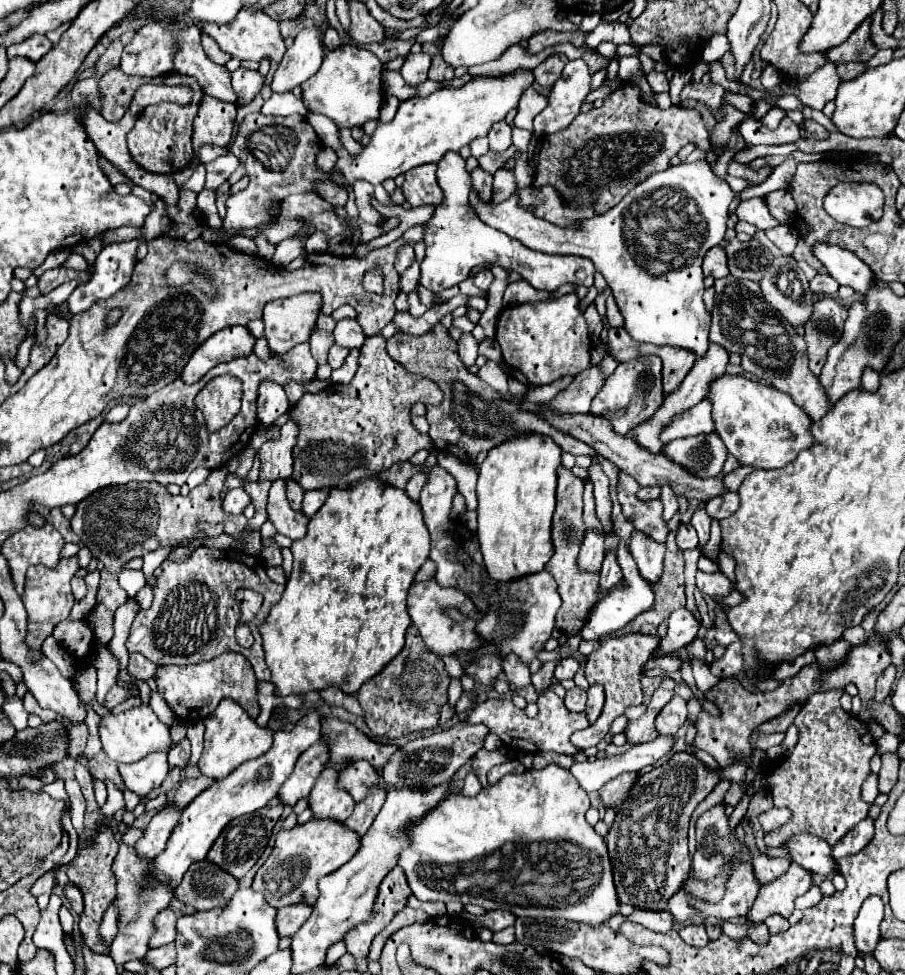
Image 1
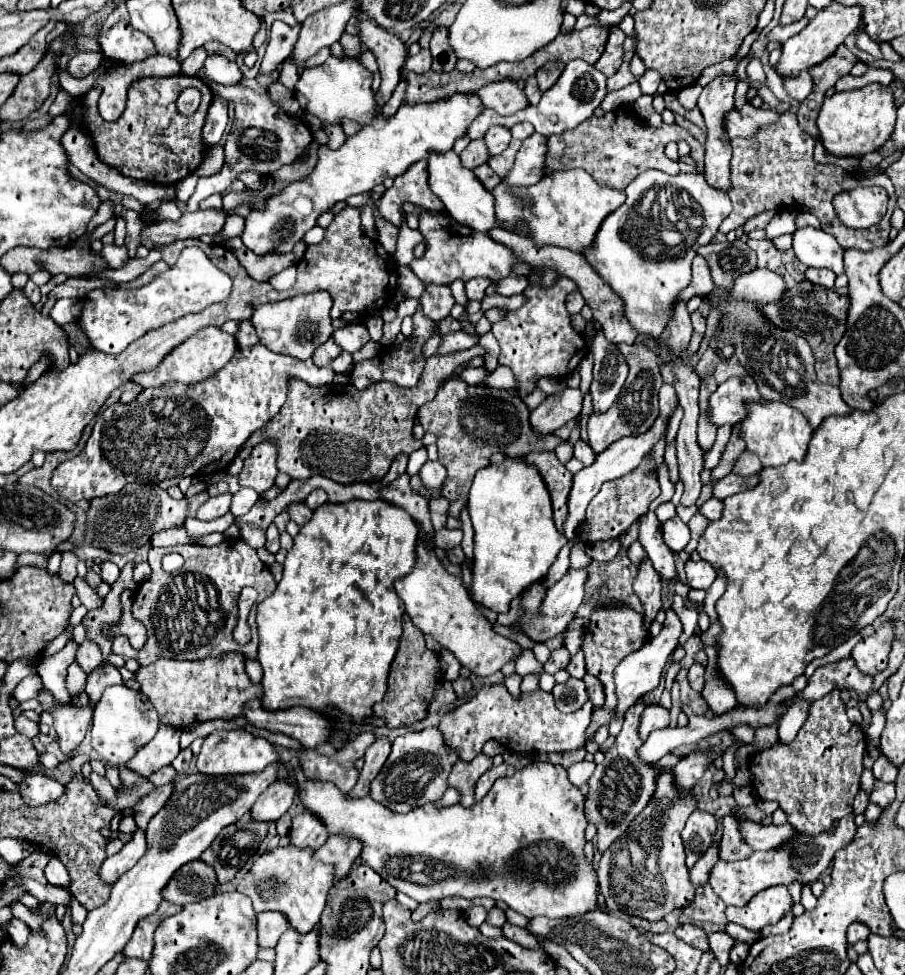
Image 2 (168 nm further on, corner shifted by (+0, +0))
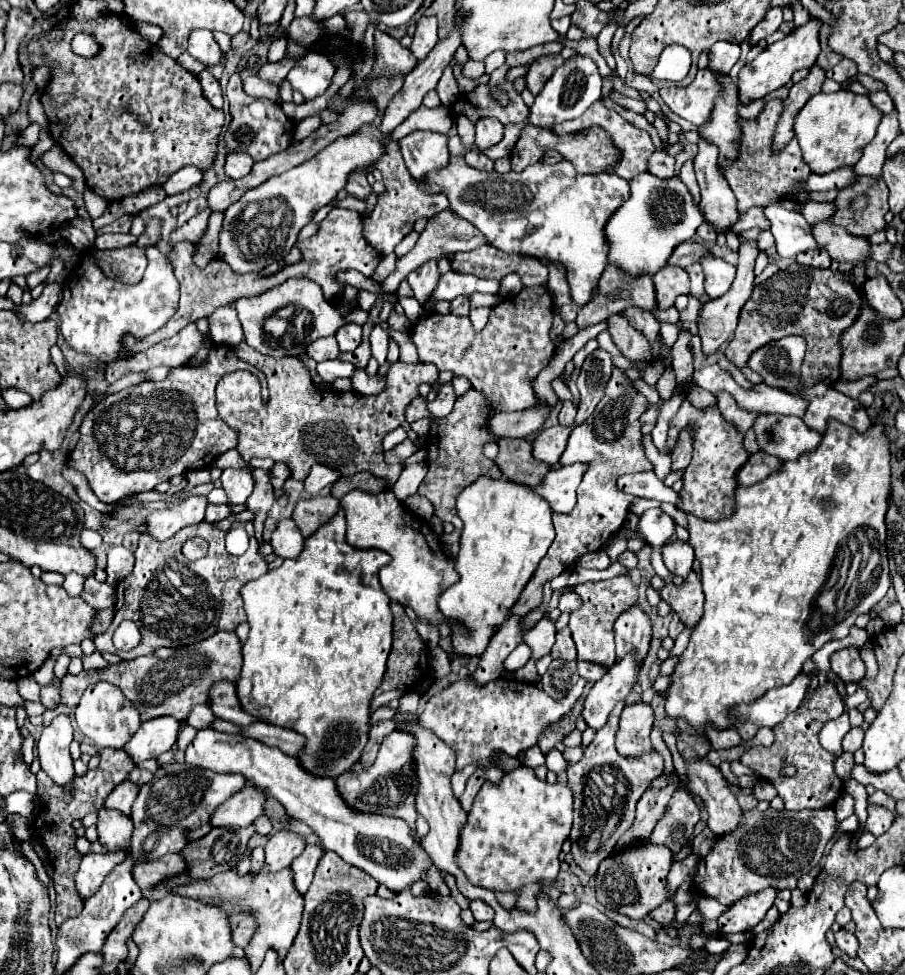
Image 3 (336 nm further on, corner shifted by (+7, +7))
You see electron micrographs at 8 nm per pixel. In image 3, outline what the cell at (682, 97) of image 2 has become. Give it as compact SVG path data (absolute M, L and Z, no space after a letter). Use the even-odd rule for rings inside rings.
M699 70L693 84L687 88L667 88L659 90L661 100L681 118L695 126L709 120L715 98L721 94L721 86L709 74L709 70Z

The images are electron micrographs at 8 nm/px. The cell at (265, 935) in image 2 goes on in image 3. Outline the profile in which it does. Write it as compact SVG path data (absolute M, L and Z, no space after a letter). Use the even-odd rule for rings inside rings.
M231 914L229 924L231 924L233 944L245 948L249 944L249 938L253 936L253 918L245 918L243 914Z

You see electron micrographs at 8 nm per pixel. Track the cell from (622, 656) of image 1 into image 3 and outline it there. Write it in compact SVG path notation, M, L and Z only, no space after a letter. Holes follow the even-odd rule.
M617 576L603 582L585 582L573 588L579 596L583 606L571 612L569 628L573 632L573 640L577 646L577 660L597 662L605 666L615 664L615 642L613 642L613 624L619 614L627 612L637 602L637 588L629 580L629 576Z

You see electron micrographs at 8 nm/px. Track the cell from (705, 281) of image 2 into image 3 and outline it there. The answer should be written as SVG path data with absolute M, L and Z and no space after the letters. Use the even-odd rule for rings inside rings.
M665 266L653 276L653 286L655 286L655 298L657 298L655 310L665 310L673 306L679 294L689 292L689 276L683 268Z

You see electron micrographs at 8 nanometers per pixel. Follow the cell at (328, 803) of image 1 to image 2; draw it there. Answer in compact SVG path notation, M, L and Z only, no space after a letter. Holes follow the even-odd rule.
M304 809L300 815L292 819L290 833L292 833L292 845L308 845L314 849L322 847L330 837L324 821L310 809Z

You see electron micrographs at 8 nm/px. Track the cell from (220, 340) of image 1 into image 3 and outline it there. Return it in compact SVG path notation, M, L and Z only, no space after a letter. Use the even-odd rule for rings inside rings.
M189 324L179 334L171 336L167 340L161 340L159 344L133 354L131 358L115 360L101 368L103 368L105 380L111 384L127 372L141 372L141 370L149 370L153 366L175 368L175 366L187 364L201 346L203 346L203 334L197 332L195 324Z

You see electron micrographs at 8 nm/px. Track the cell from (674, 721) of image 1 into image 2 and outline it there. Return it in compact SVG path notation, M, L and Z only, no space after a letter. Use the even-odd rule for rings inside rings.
M650 705L640 721L640 737L646 739L650 735L650 731L660 729L660 727L668 727L670 725L670 711L662 705Z

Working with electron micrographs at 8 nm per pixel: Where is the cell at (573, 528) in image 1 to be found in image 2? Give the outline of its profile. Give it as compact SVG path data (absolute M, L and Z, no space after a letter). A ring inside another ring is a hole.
M528 453L524 457L528 463L534 463L548 485L552 505L554 505L554 523L560 533L564 533L564 521L568 517L568 495L572 489L574 475L556 459L554 453Z

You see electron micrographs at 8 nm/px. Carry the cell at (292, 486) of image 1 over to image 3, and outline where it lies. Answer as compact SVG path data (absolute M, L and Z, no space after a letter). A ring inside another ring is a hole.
M313 496L299 500L293 510L293 520L301 534L307 538L317 528L327 524L339 512L339 500L333 496Z

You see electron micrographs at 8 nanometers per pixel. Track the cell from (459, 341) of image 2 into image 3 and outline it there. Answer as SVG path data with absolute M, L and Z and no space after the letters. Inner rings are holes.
M537 286L533 290L523 288L517 296L495 306L481 332L473 330L468 316L431 312L413 324L409 338L417 346L421 362L435 364L439 372L449 370L453 376L467 378L471 388L481 392L493 410L519 412L541 404L531 384L555 354L555 344L549 336L551 322L551 294L547 286Z

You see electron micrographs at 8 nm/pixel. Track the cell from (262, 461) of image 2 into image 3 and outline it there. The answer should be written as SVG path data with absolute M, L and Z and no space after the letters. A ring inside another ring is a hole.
M225 470L221 474L221 488L229 504L245 504L253 490L253 476L249 470Z

